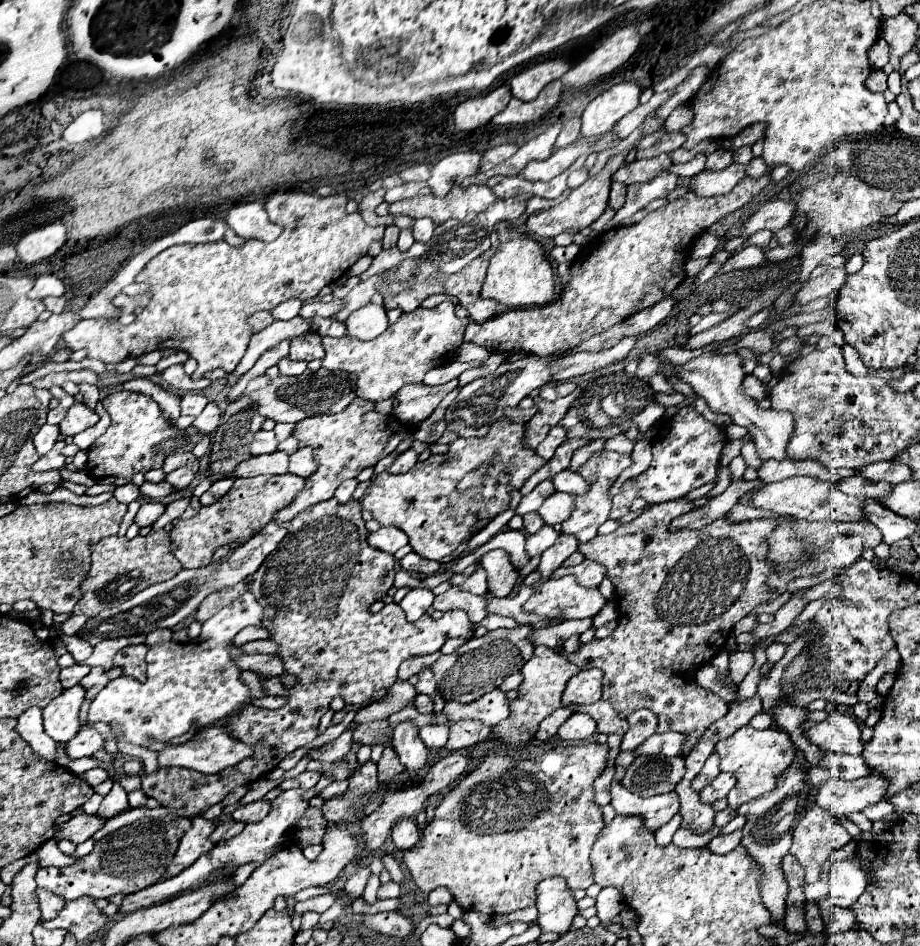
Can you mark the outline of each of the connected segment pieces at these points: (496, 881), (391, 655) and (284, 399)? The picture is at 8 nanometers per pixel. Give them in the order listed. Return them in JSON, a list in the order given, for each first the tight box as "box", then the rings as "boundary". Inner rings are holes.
[{"box":[404,743,608,915],"boundary":[[[580,743],[580,745],[572,745],[572,747],[552,747],[552,749],[544,749],[540,755],[532,755],[530,759],[512,759],[510,755],[502,755],[502,753],[488,757],[486,763],[478,771],[470,773],[468,777],[458,779],[458,785],[442,799],[440,807],[436,809],[434,821],[424,829],[424,841],[418,847],[404,853],[404,863],[406,863],[406,869],[410,871],[414,883],[422,891],[432,891],[432,889],[444,885],[452,891],[456,903],[460,903],[464,911],[482,911],[488,915],[506,915],[506,913],[534,905],[536,903],[536,885],[548,877],[564,877],[572,891],[574,889],[588,889],[594,883],[590,851],[592,851],[592,845],[596,843],[596,839],[604,827],[600,805],[594,803],[592,783],[604,771],[606,759],[608,759],[608,747],[598,745],[598,743]]]},{"box":[142,497,476,819],"boundary":[[[332,497],[300,511],[292,521],[282,523],[282,527],[288,529],[284,551],[272,551],[268,563],[238,585],[210,593],[198,607],[194,619],[204,623],[218,613],[220,607],[228,605],[232,597],[252,591],[264,607],[262,627],[270,633],[270,639],[278,643],[276,655],[282,659],[284,671],[296,675],[300,683],[286,691],[278,677],[260,675],[266,695],[286,697],[288,703],[280,709],[246,705],[228,719],[226,727],[232,737],[250,747],[258,743],[264,747],[264,751],[254,751],[240,767],[226,769],[218,775],[158,767],[156,773],[142,775],[142,791],[146,797],[156,799],[162,807],[180,817],[192,819],[202,815],[210,805],[220,803],[234,787],[258,781],[288,753],[312,743],[318,737],[320,717],[328,711],[334,697],[342,697],[346,703],[366,703],[374,691],[394,685],[404,659],[434,653],[450,637],[474,637],[476,627],[464,611],[448,611],[436,621],[424,615],[416,623],[408,623],[396,603],[386,604],[376,617],[368,611],[394,583],[394,557],[368,547],[360,501],[350,499],[342,505]]]},{"box":[244,369,356,423],"boundary":[[[306,369],[302,375],[288,375],[288,377],[278,375],[272,381],[266,375],[260,375],[250,381],[244,395],[250,395],[252,401],[258,403],[260,415],[274,419],[276,423],[298,423],[304,417],[344,411],[356,397],[356,375],[342,371],[324,371],[324,369],[318,371]]]}]

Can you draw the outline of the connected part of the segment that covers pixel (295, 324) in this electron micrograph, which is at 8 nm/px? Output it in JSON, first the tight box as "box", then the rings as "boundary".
{"box":[234,315,312,377],"boundary":[[[298,315],[298,317],[290,319],[290,321],[274,321],[274,323],[268,325],[266,329],[254,333],[252,339],[250,339],[250,345],[248,345],[246,355],[242,357],[242,361],[240,361],[238,367],[234,369],[234,375],[240,377],[242,373],[246,373],[246,371],[256,363],[256,359],[258,359],[264,351],[272,349],[272,347],[278,345],[280,341],[284,341],[284,339],[294,339],[294,337],[298,337],[298,335],[308,333],[310,329],[312,329],[310,321],[306,321],[306,319],[302,319],[302,317]]]}

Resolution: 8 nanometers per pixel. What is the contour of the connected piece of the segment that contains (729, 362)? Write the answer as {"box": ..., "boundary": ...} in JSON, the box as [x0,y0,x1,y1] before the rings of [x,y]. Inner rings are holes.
{"box":[674,351,794,461],"boundary":[[[716,351],[712,353],[706,353],[698,359],[692,359],[690,363],[686,365],[678,365],[674,375],[682,381],[686,381],[696,395],[704,397],[710,405],[710,409],[714,413],[724,413],[724,415],[730,415],[732,421],[736,425],[744,425],[748,429],[748,433],[752,435],[752,439],[756,441],[756,453],[762,461],[768,461],[768,459],[790,459],[786,455],[786,445],[794,433],[794,417],[792,413],[788,411],[772,411],[772,409],[760,409],[756,405],[754,399],[750,399],[748,395],[744,395],[740,391],[740,385],[742,385],[742,379],[744,379],[744,369],[742,369],[742,357],[738,353],[732,353],[732,355],[716,355]]]}

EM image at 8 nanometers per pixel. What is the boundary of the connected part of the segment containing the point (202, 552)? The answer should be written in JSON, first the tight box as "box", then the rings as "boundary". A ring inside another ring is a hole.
{"box":[170,473,304,569],"boundary":[[[284,473],[284,475],[260,475],[252,479],[236,479],[232,489],[212,505],[204,505],[194,517],[186,521],[178,521],[170,535],[174,541],[176,559],[182,563],[184,569],[198,569],[212,561],[212,553],[218,547],[228,543],[246,543],[252,535],[264,529],[270,521],[270,515],[280,511],[292,503],[298,495],[300,487],[304,487],[304,479]]]}

